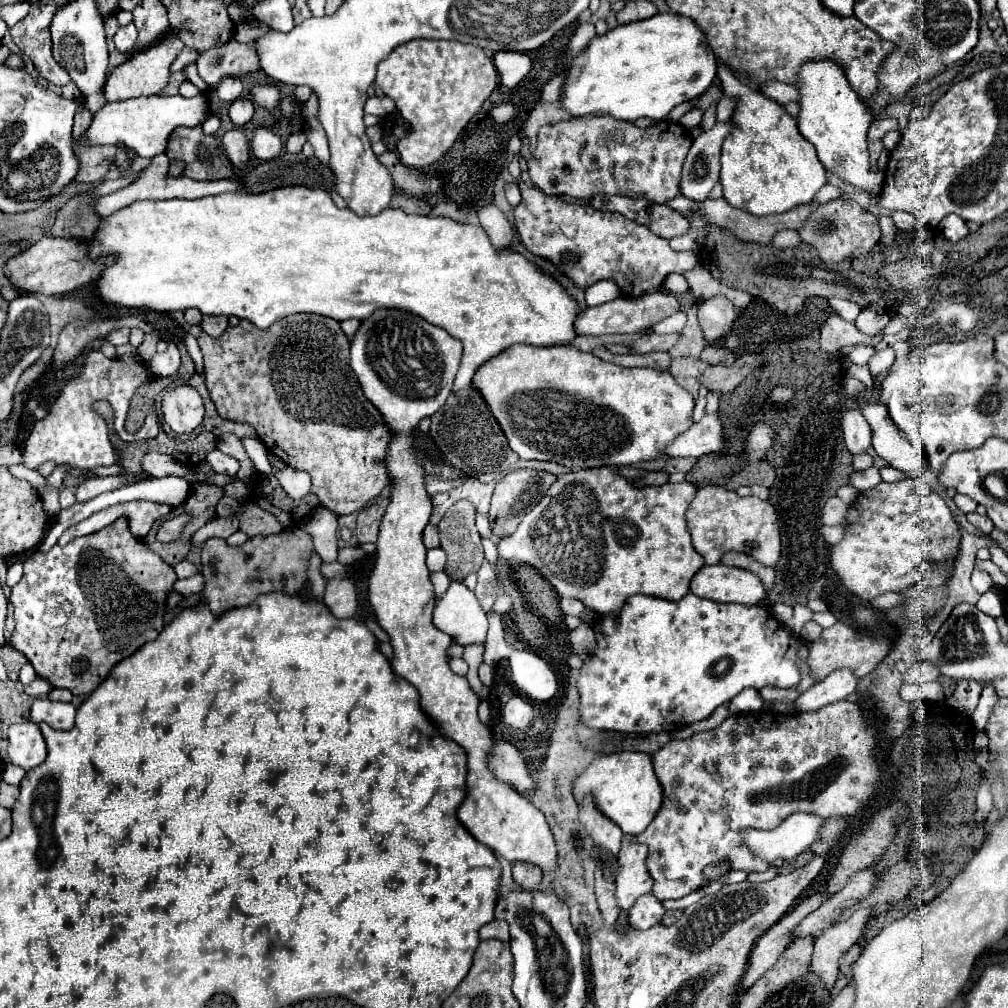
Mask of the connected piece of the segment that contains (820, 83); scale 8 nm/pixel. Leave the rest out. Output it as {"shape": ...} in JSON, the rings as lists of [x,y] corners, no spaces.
{"shape":[[[834,60],[804,62],[798,74],[796,92],[800,94],[798,130],[810,144],[814,144],[822,166],[840,176],[842,182],[868,192],[868,196],[878,196],[882,190],[884,172],[870,170],[866,144],[866,132],[872,116],[866,112],[858,94],[850,88],[844,68]]]}

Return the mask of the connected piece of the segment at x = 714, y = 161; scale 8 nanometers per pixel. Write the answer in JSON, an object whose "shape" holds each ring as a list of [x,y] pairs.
{"shape":[[[716,122],[712,130],[704,130],[694,138],[682,170],[682,196],[692,200],[708,198],[708,192],[718,182],[720,146],[730,130],[732,122]]]}

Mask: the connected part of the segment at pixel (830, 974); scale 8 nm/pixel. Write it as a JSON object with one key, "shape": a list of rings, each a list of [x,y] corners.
{"shape":[[[860,908],[850,918],[840,920],[834,926],[826,928],[822,936],[816,940],[810,970],[822,978],[826,988],[834,986],[838,976],[840,956],[858,942],[870,918],[872,918],[872,908]]]}

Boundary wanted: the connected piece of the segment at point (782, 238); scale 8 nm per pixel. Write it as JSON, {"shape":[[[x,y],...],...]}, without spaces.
{"shape":[[[780,230],[774,234],[770,246],[776,248],[776,250],[790,250],[790,248],[796,248],[802,244],[802,238],[798,232],[792,232],[792,230]]]}

